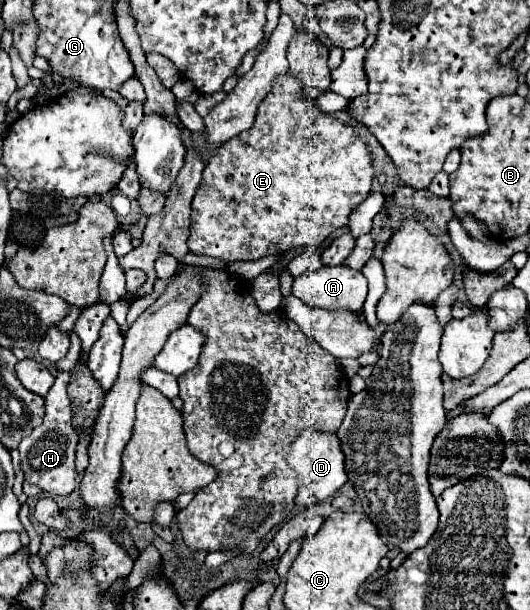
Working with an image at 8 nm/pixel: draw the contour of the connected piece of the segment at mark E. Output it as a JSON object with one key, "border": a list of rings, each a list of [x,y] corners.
{"border":[[[283,75],[283,79],[279,79],[279,83],[275,83],[271,95],[267,95],[267,99],[261,103],[253,127],[228,140],[209,159],[209,163],[203,171],[203,181],[191,203],[191,235],[189,235],[189,243],[187,243],[191,253],[213,255],[213,257],[221,257],[227,261],[251,261],[251,259],[261,259],[265,255],[273,255],[279,251],[289,251],[293,247],[319,247],[335,229],[339,229],[347,223],[349,213],[367,197],[373,175],[375,175],[375,171],[371,167],[371,155],[369,155],[367,143],[351,127],[343,125],[339,119],[333,119],[333,117],[317,111],[315,101],[307,99],[303,91],[305,91],[305,87],[303,87],[303,83],[299,83],[299,79],[295,79],[291,75]]]}

